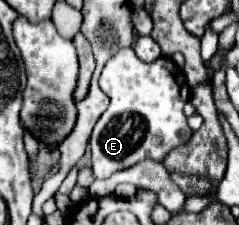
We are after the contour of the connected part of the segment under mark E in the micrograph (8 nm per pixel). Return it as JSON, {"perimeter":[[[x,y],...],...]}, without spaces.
{"perimeter":[[[133,48],[117,50],[117,54],[107,60],[99,86],[111,98],[111,104],[97,120],[89,142],[95,178],[109,178],[113,172],[125,170],[145,158],[163,162],[171,148],[191,138],[191,128],[183,114],[191,88],[183,78],[183,70],[171,58],[161,56],[147,64],[135,56]]]}

